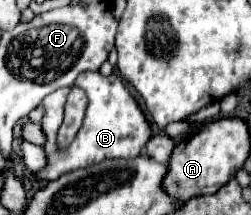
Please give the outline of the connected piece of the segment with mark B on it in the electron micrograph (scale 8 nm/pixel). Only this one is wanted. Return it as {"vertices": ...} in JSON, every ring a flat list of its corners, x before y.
{"vertices":[[99,71,83,73,83,75,79,75,75,87,85,91,85,95,89,99,89,105,87,105,87,111,85,111,83,125,77,131,77,135,75,135,75,139,73,139,73,143,69,145,67,151,57,151,55,137,57,137,57,129,63,123,63,109,65,109,67,95,69,95,71,89,59,89,53,95,47,95,43,99,45,115,41,119,41,129,43,129,45,139,47,139,43,149,45,149,45,155,47,155,49,163,41,171,33,173,33,177,37,181,47,181,49,183,53,179,59,179,59,175,65,175,73,169,89,167,89,165,105,161,105,159,133,159,133,157,141,155,145,143,151,137,149,121,145,119,143,111,139,109,137,101,127,91,127,87,125,87,125,83,119,75,113,73,109,77,103,77]]}

